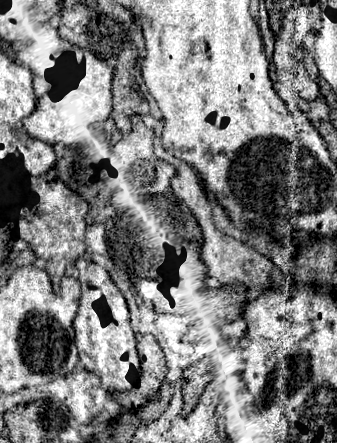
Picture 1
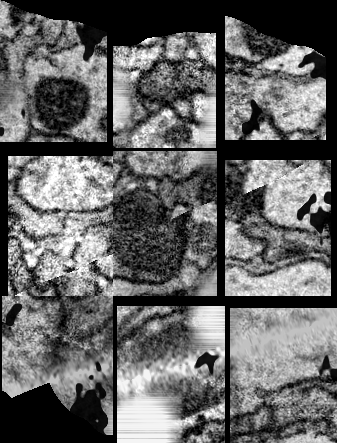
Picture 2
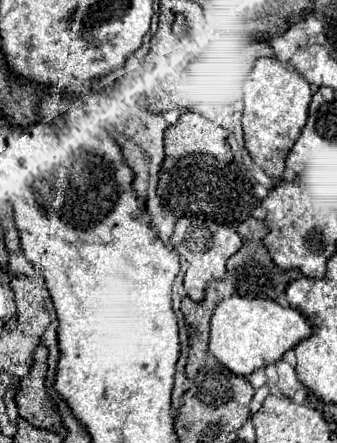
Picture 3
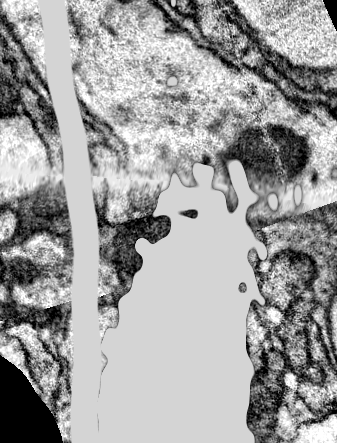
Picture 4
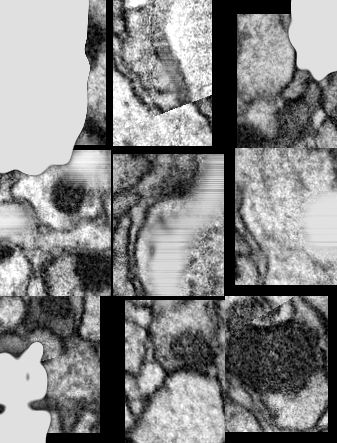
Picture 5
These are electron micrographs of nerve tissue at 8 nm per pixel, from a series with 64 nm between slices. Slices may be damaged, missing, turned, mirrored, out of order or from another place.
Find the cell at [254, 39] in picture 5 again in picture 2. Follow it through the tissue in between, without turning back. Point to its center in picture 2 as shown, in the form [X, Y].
[81, 182]

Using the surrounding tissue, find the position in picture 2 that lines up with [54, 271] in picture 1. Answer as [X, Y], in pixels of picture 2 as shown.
[121, 138]

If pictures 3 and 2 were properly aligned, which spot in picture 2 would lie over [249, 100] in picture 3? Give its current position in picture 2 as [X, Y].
[56, 205]

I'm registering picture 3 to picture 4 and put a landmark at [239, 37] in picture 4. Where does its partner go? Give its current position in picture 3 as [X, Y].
[20, 294]

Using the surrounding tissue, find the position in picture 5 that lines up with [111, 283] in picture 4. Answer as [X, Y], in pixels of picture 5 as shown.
[91, 380]

